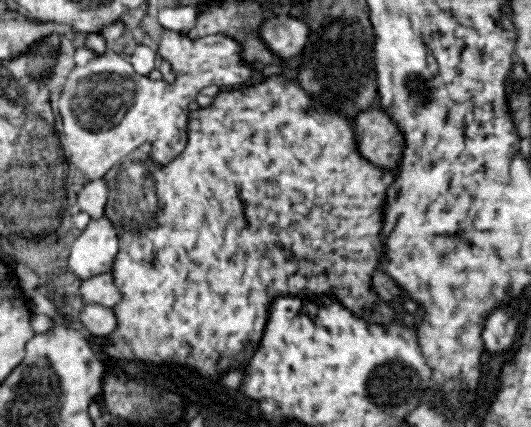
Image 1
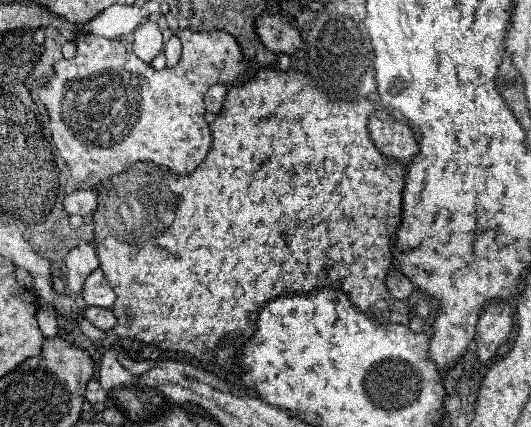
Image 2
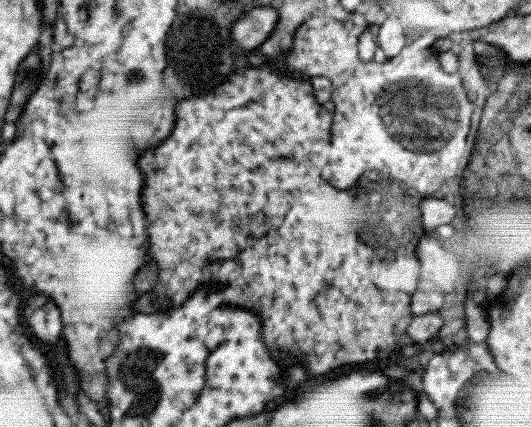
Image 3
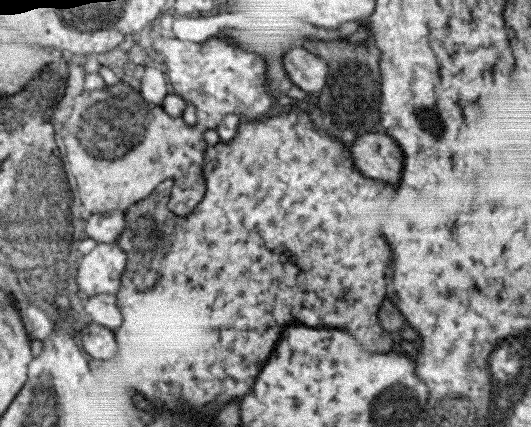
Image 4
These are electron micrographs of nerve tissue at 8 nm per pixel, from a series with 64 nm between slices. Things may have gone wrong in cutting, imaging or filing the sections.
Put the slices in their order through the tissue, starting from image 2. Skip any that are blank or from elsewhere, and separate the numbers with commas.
2, 3, 1, 4

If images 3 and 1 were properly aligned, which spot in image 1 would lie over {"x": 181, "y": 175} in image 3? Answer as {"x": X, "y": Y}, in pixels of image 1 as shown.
{"x": 355, "y": 195}

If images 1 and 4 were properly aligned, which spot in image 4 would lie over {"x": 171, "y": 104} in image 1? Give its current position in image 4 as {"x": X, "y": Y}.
{"x": 189, "y": 137}

